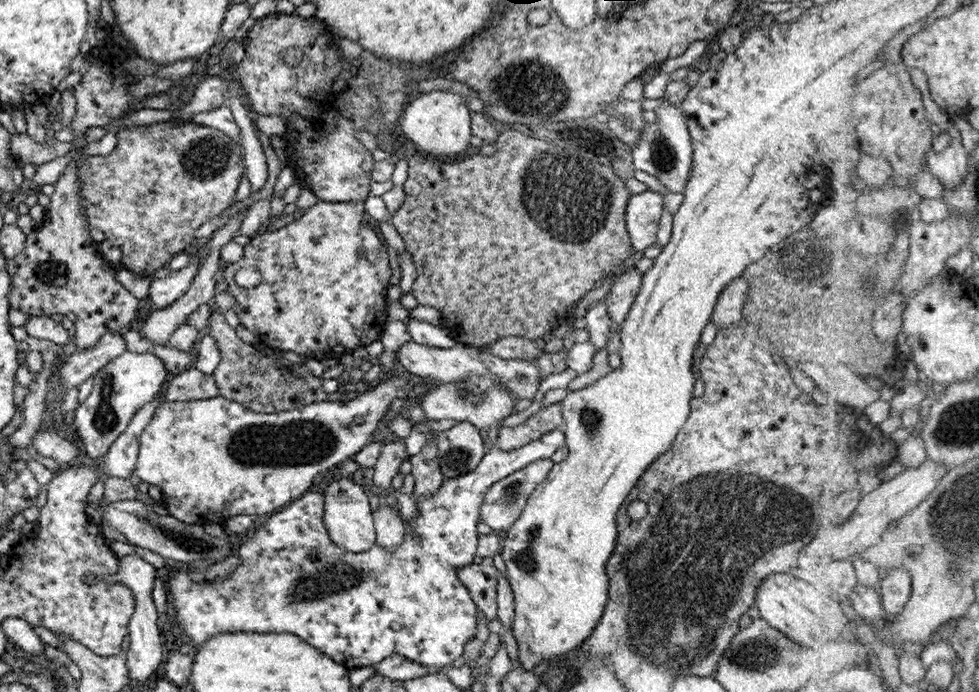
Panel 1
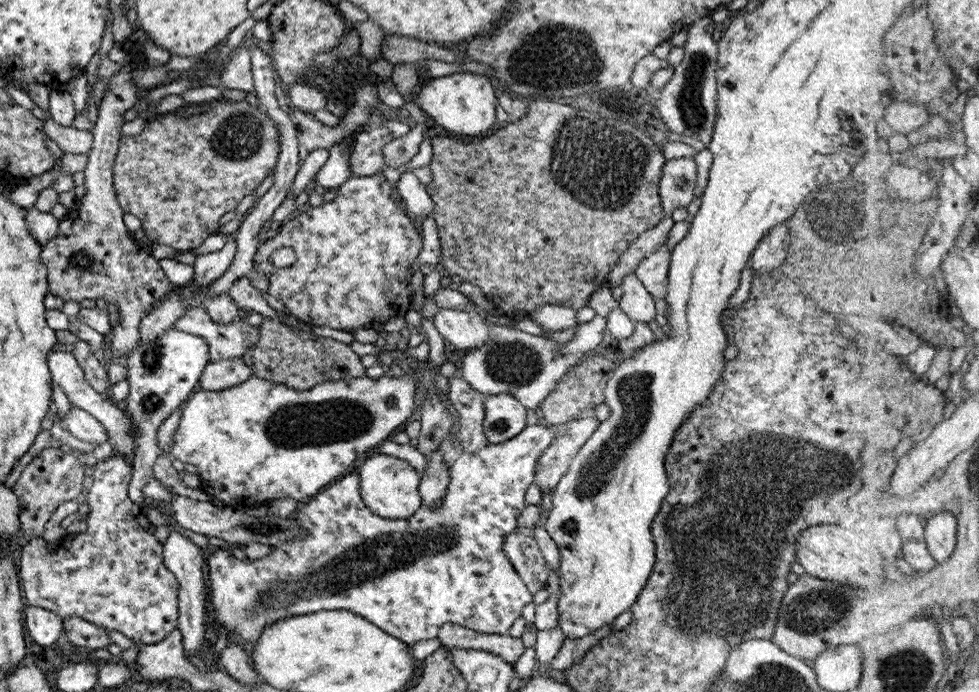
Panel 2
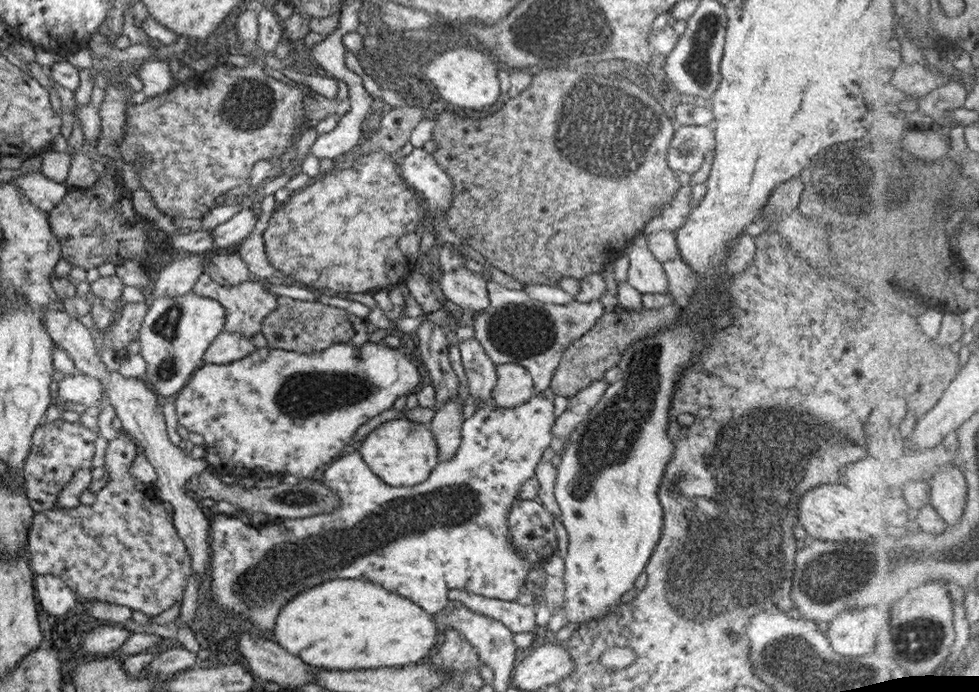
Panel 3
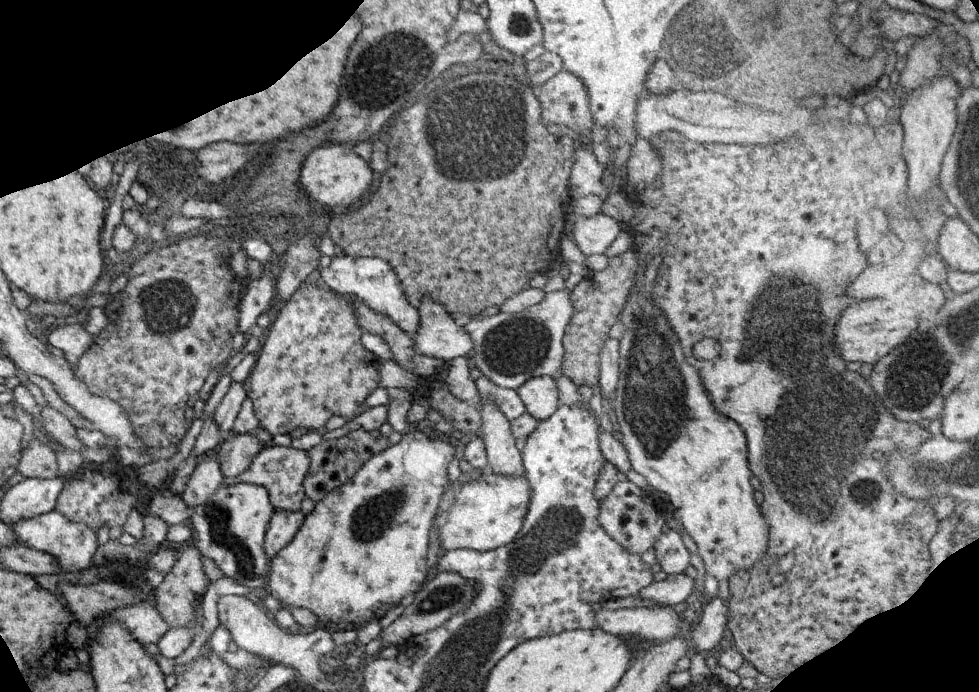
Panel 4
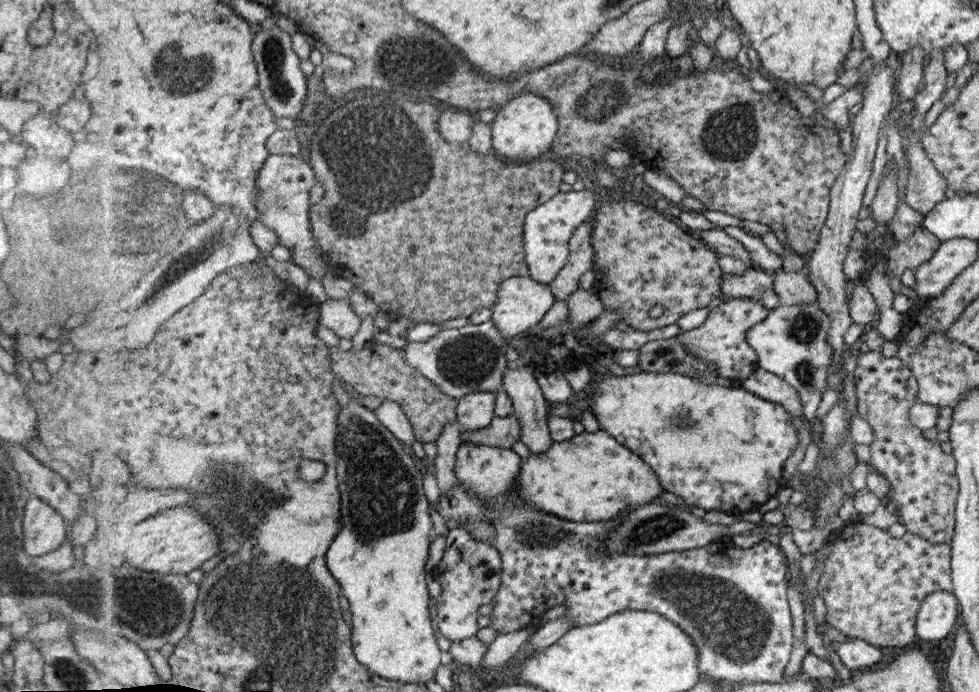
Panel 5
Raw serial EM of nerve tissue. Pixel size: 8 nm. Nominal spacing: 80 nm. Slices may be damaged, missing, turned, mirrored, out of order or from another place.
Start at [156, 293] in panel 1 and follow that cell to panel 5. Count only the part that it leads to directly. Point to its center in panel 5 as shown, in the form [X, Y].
[719, 240]

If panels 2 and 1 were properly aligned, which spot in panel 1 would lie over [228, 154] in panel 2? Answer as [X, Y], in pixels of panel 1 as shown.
[198, 172]

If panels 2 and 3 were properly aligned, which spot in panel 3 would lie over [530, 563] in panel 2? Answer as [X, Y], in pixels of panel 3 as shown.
[541, 531]

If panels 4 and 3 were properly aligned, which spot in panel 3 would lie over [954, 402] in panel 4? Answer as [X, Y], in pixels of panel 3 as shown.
[855, 617]

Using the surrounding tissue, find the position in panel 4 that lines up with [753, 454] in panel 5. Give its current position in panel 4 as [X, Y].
[330, 583]

